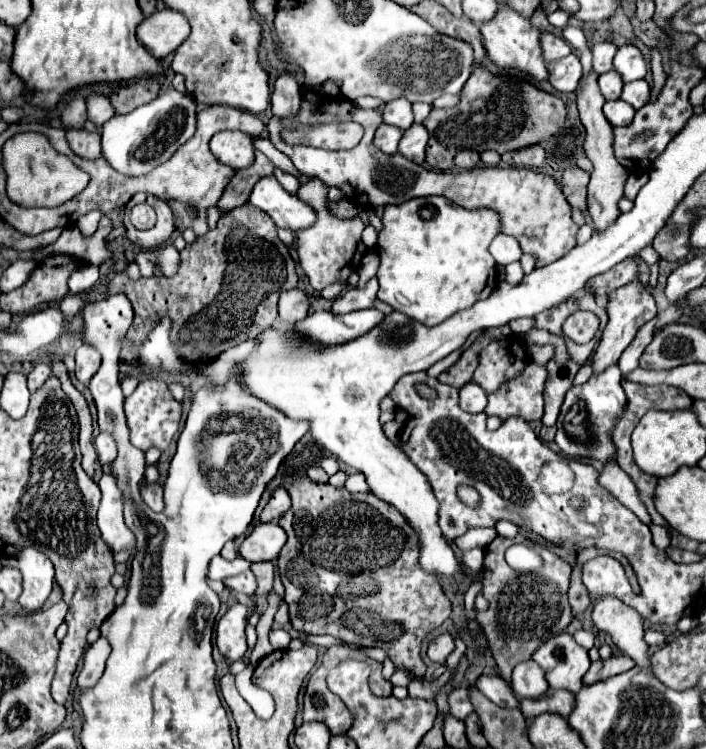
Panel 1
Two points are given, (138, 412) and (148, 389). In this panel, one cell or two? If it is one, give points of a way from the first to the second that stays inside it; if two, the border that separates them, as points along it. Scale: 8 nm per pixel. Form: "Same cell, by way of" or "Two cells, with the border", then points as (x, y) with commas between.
Same cell, by way of (142, 407)

